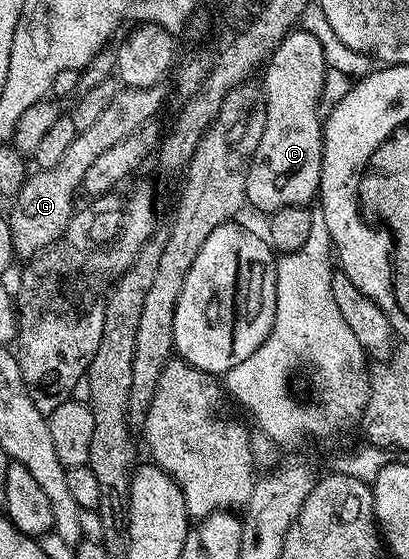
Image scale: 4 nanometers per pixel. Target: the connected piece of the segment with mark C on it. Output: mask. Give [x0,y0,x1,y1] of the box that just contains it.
[245,28,327,215]

